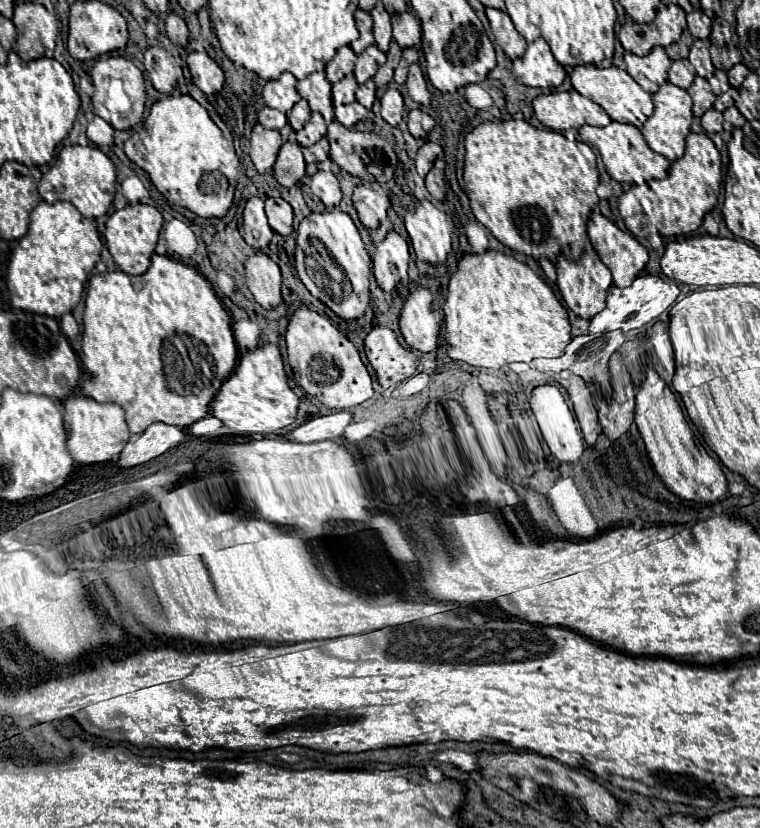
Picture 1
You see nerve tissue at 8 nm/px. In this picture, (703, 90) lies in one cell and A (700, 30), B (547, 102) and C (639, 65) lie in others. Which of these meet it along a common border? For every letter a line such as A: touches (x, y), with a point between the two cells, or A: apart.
A: apart
B: apart
C: apart

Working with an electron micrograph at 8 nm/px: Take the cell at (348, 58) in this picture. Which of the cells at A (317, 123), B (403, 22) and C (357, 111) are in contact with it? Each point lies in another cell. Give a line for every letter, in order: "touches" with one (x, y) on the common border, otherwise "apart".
A: apart
B: apart
C: apart

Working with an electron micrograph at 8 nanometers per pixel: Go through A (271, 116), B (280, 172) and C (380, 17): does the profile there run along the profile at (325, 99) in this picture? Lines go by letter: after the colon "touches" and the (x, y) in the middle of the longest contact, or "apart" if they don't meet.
A: apart
B: apart
C: apart

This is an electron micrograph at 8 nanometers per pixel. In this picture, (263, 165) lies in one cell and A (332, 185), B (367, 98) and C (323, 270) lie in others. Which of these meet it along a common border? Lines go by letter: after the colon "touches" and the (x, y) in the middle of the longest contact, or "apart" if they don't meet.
A: apart
B: apart
C: apart

